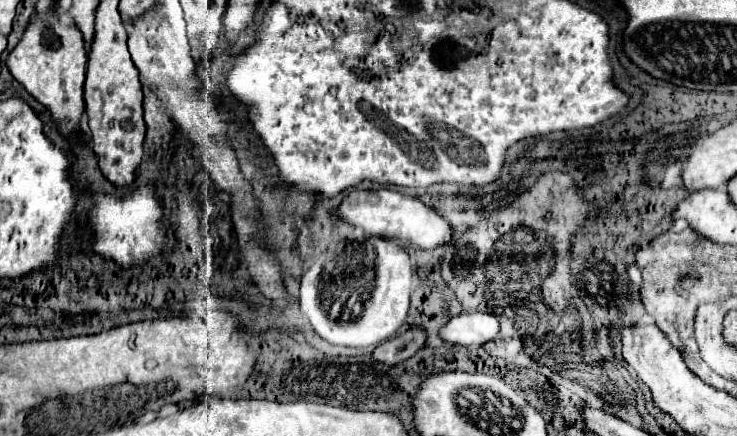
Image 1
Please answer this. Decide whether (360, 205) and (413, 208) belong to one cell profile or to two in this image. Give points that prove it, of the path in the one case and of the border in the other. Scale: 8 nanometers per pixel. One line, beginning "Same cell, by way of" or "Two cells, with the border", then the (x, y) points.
Same cell, by way of (381, 212)

